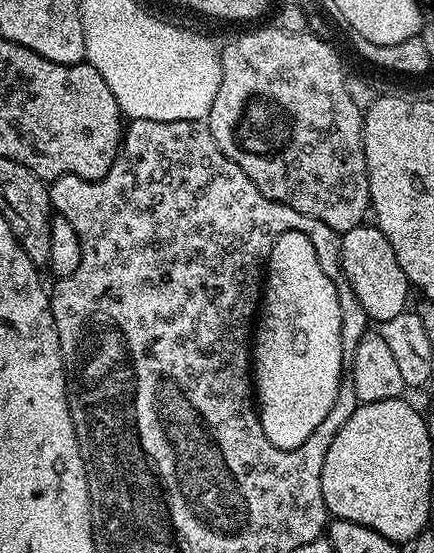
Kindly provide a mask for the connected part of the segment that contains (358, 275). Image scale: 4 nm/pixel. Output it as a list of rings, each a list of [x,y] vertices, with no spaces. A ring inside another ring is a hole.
[[[364,223],[342,234],[341,264],[347,280],[346,288],[351,289],[356,303],[376,323],[393,319],[393,315],[401,315],[408,308],[409,282],[405,271],[401,271],[401,263],[397,263],[397,255],[393,255],[389,239],[385,239],[385,235],[374,224]]]

